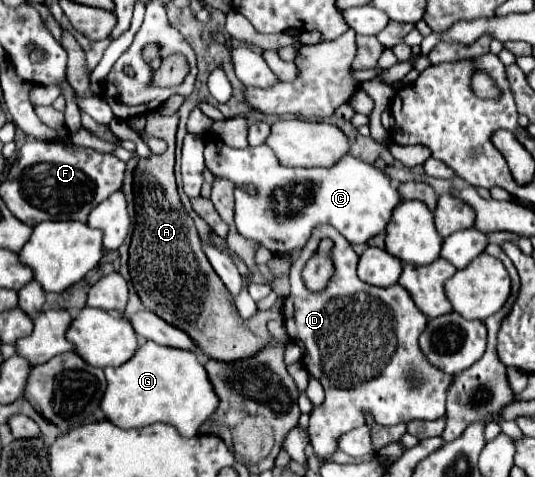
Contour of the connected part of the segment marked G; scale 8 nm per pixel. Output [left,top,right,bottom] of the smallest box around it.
[100,340,218,438]

